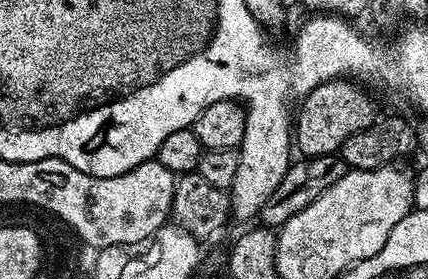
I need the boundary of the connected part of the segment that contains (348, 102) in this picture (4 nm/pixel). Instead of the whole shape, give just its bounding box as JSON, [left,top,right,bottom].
[295,78,379,158]

